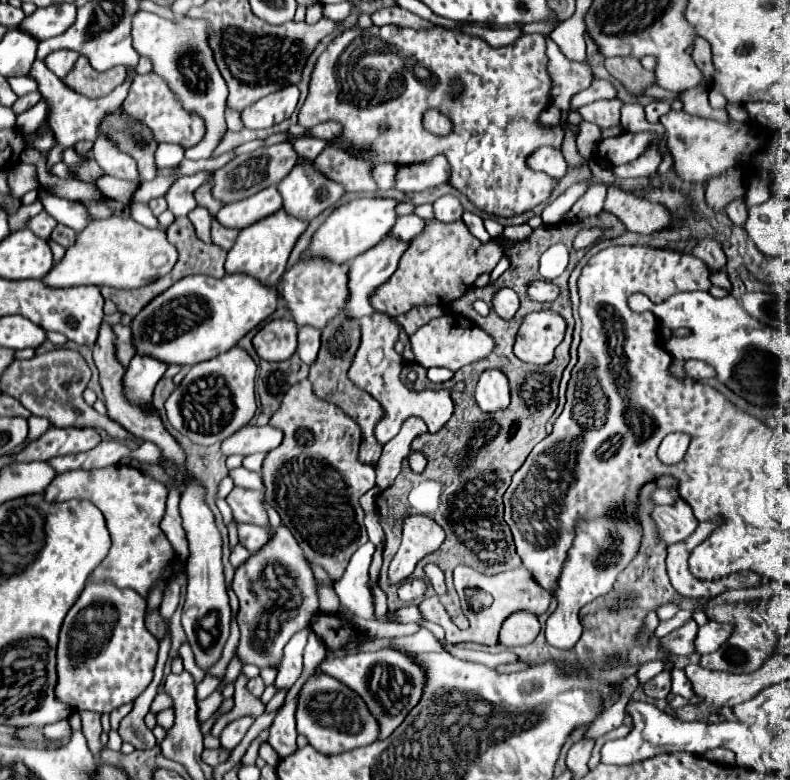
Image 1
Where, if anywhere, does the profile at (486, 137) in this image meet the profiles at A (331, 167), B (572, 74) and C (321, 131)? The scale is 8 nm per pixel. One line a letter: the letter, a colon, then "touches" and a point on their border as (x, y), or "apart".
A: touches (368, 161)
B: touches (548, 71)
C: touches (329, 121)

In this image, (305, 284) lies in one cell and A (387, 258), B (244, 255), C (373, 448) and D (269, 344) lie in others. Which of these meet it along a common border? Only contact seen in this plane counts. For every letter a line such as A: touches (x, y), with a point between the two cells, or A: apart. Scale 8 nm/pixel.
A: touches (346, 287)
B: touches (280, 278)
C: touches (330, 320)
D: touches (293, 320)

